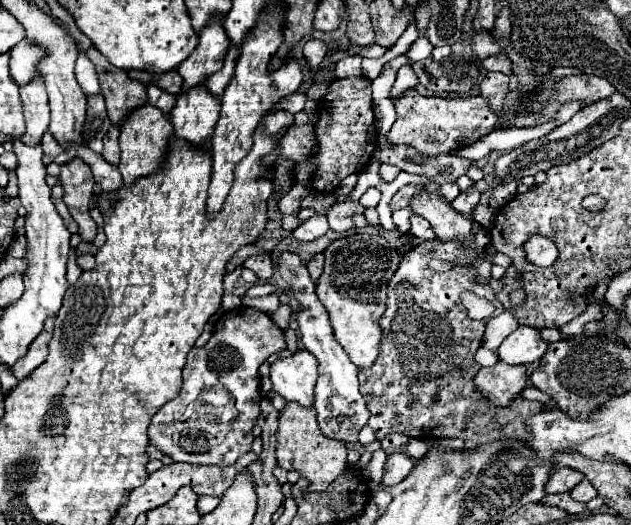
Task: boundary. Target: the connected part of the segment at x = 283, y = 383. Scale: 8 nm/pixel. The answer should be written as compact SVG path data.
M297 351L271 365L271 381L273 391L285 401L309 407L315 401L313 387L317 383L317 361L309 351Z

